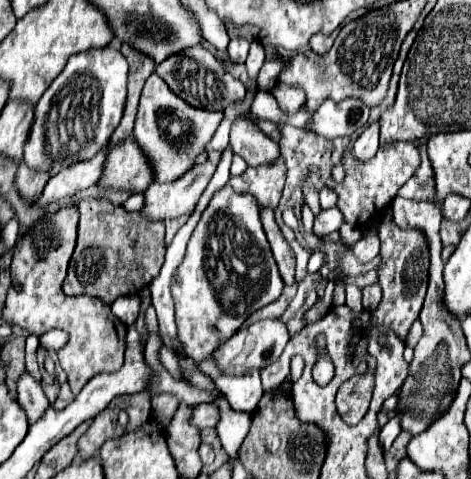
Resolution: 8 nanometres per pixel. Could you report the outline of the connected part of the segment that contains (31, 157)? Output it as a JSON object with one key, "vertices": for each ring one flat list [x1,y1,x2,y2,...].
{"vertices":[[91,48,69,58,65,70,35,104,35,118,23,148,23,162,49,176,103,152,121,122,127,94,127,60,115,48]]}

